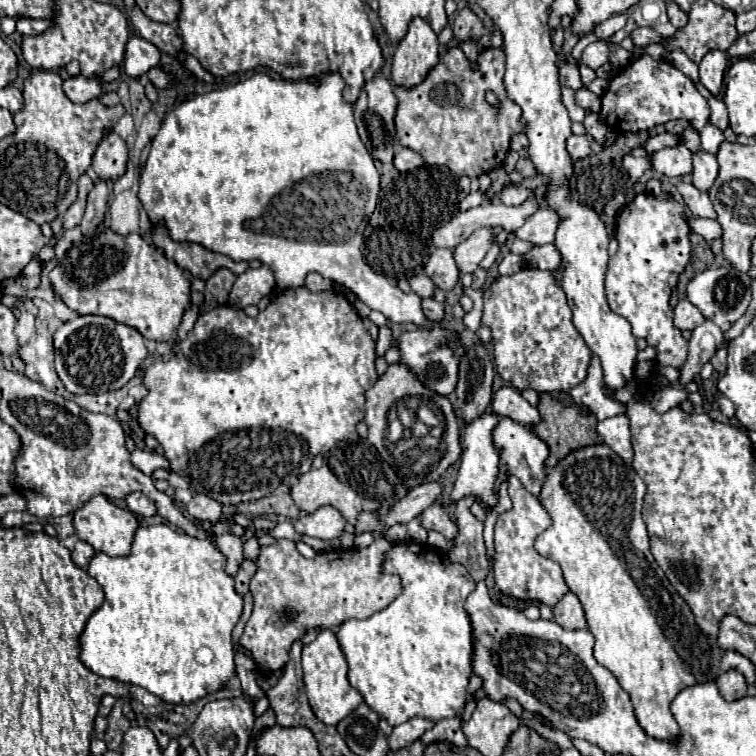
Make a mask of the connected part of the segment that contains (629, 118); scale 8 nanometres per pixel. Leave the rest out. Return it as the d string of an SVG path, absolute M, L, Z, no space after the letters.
M644 54L624 66L618 74L610 78L608 90L602 94L600 118L610 130L616 132L642 132L654 126L666 124L670 120L686 118L696 130L702 130L708 122L710 110L706 98L698 92L694 82L674 68L666 60L654 60Z

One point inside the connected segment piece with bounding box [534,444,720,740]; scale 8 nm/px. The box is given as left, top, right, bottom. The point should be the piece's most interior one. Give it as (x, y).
(646, 636)

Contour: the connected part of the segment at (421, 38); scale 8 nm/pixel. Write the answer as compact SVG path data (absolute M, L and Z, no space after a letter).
M422 20L410 22L408 34L396 48L392 60L392 80L396 86L414 88L438 64L438 40L434 30Z

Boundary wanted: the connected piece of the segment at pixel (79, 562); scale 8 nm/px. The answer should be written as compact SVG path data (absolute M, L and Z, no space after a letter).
M78 542L76 548L72 550L72 562L78 568L86 568L92 556L94 556L94 548L90 544L86 544L86 542Z

